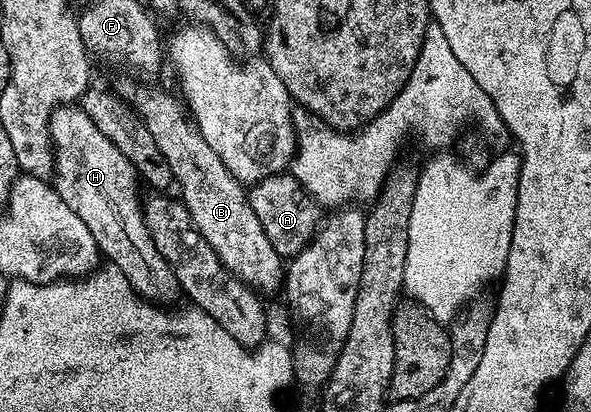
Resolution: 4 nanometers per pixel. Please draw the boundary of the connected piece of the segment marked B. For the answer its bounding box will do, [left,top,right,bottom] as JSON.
[134,88,284,294]

